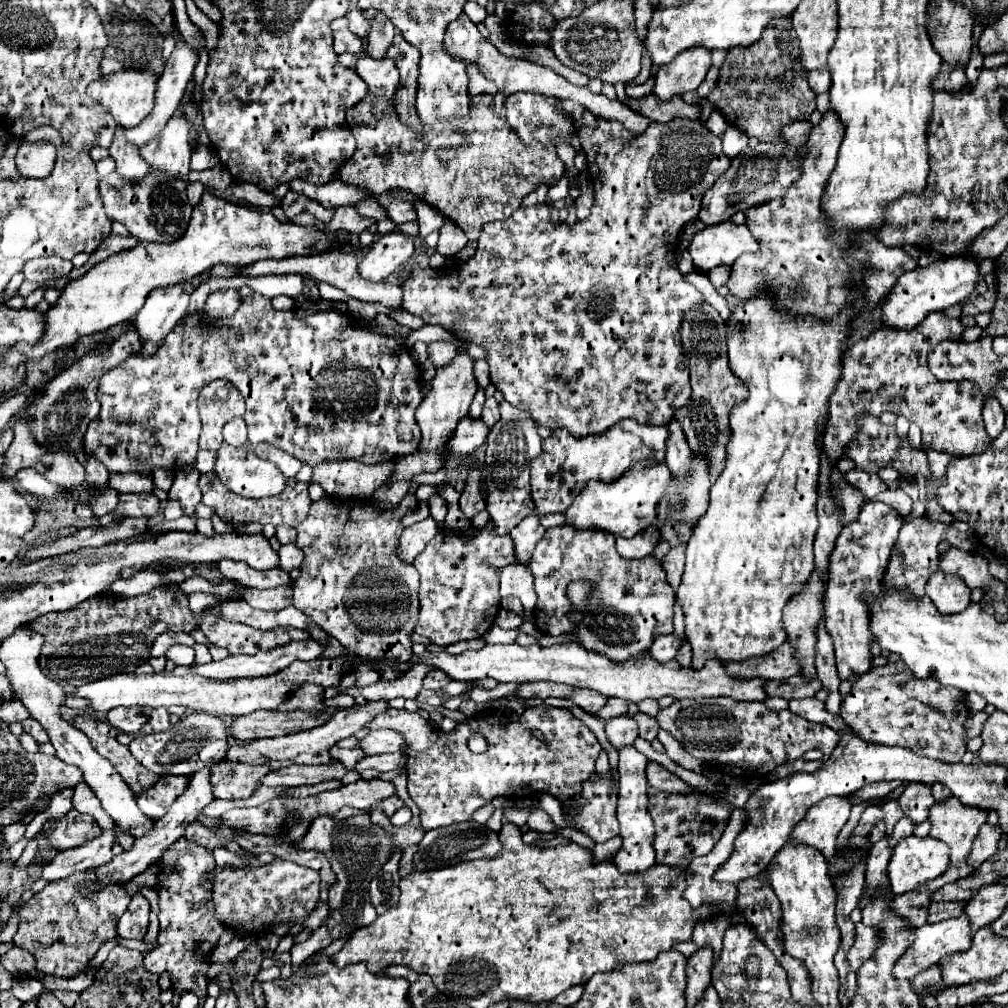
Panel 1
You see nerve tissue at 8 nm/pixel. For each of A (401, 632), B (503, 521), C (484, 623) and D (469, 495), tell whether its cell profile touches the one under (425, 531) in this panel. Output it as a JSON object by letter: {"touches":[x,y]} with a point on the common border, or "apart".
{"A":{"touches":[397,548]},"B":"apart","C":{"touches":[424,547]},"D":"apart"}

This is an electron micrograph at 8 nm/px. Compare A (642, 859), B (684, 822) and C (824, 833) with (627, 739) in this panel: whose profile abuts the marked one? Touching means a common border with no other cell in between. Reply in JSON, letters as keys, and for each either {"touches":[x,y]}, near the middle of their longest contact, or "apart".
{"A":{"touches":[625,746]},"B":"apart","C":"apart"}

